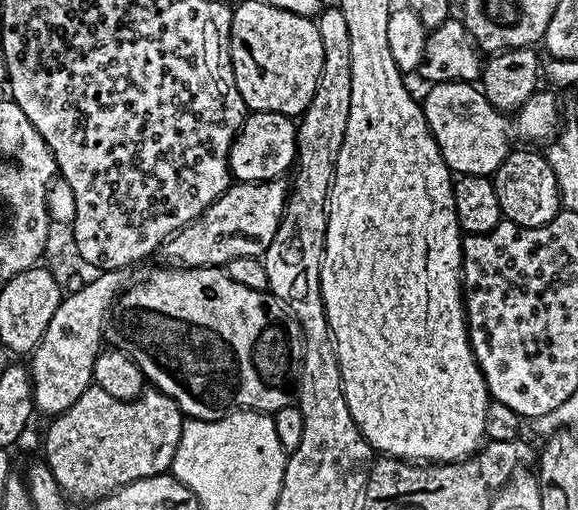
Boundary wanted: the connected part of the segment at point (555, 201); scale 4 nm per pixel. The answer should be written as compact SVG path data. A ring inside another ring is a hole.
M512 149L493 175L497 188L497 204L501 204L504 219L525 228L537 228L549 224L549 220L557 217L561 209L557 176L553 176L553 168L549 168L546 157L535 150L538 149Z

